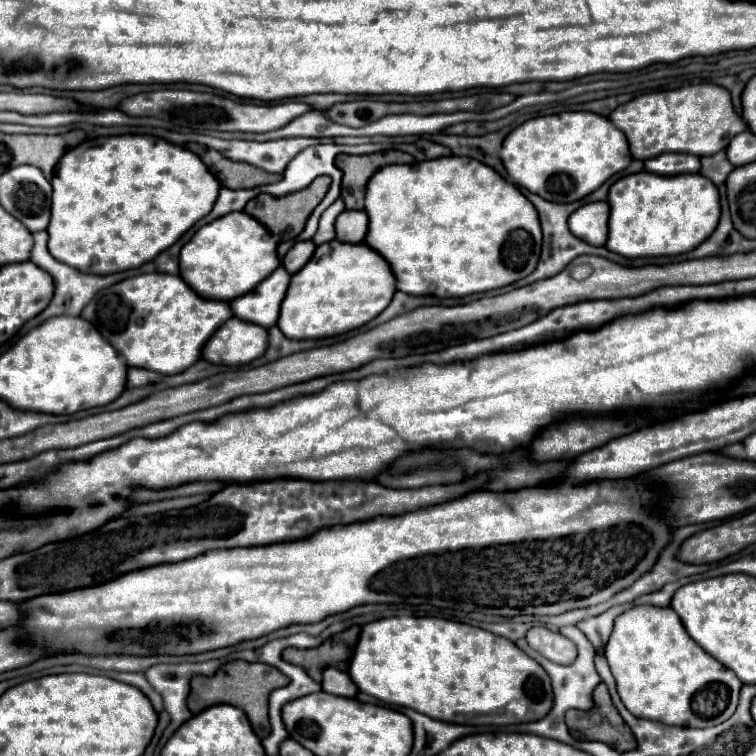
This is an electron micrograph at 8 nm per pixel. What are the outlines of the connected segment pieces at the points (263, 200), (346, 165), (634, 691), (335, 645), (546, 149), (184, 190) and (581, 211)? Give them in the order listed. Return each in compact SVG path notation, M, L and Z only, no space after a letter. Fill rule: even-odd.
M320 176L308 188L292 192L292 194L286 194L286 196L280 196L280 198L274 198L274 196L268 196L268 194L260 194L260 196L256 196L254 200L250 200L246 204L244 212L248 212L250 216L254 216L256 220L260 220L272 232L272 236L276 236L278 240L292 240L292 238L296 238L302 232L308 216L312 214L312 210L326 196L326 192L330 188L330 182L332 180L328 176Z
M386 150L366 156L348 156L340 154L336 166L344 172L342 178L342 200L348 210L364 210L364 192L366 184L374 172L388 164L412 164L414 156L400 150Z
M634 606L620 614L614 622L614 630L606 644L604 656L616 678L618 694L624 706L638 718L648 718L672 726L710 728L728 720L728 716L732 716L738 706L738 694L742 688L738 676L726 666L722 666L688 636L682 620L670 606Z
M350 626L348 630L338 632L332 638L328 638L326 642L322 642L318 648L312 648L312 650L286 648L282 652L282 658L286 662L302 666L308 672L308 676L312 676L316 682L320 682L322 672L328 666L340 668L344 672L348 670L358 634L360 634L360 626Z
M560 112L526 120L506 136L500 158L518 186L550 202L582 200L634 160L624 132L594 112Z
M126 134L92 138L66 152L56 166L52 188L52 218L48 226L48 250L52 256L80 272L114 274L138 268L170 248L194 222L212 210L220 184L194 152L156 136Z
M590 202L580 206L568 220L570 230L592 246L604 246L608 240L608 202Z

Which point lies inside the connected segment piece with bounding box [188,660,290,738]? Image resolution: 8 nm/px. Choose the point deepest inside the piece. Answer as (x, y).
(247, 686)

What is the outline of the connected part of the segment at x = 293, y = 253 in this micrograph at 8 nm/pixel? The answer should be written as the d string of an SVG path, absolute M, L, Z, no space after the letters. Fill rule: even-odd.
M298 240L292 248L290 248L290 252L284 256L284 260L282 260L282 266L290 272L290 274L294 274L294 272L298 272L310 258L312 258L312 252L316 250L316 244L312 242L312 240Z

